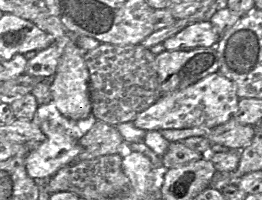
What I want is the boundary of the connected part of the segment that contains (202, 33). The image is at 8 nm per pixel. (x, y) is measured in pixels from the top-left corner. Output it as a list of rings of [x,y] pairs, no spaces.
[[[210,21],[197,22],[166,39],[162,45],[167,51],[189,51],[215,47],[220,38]]]

